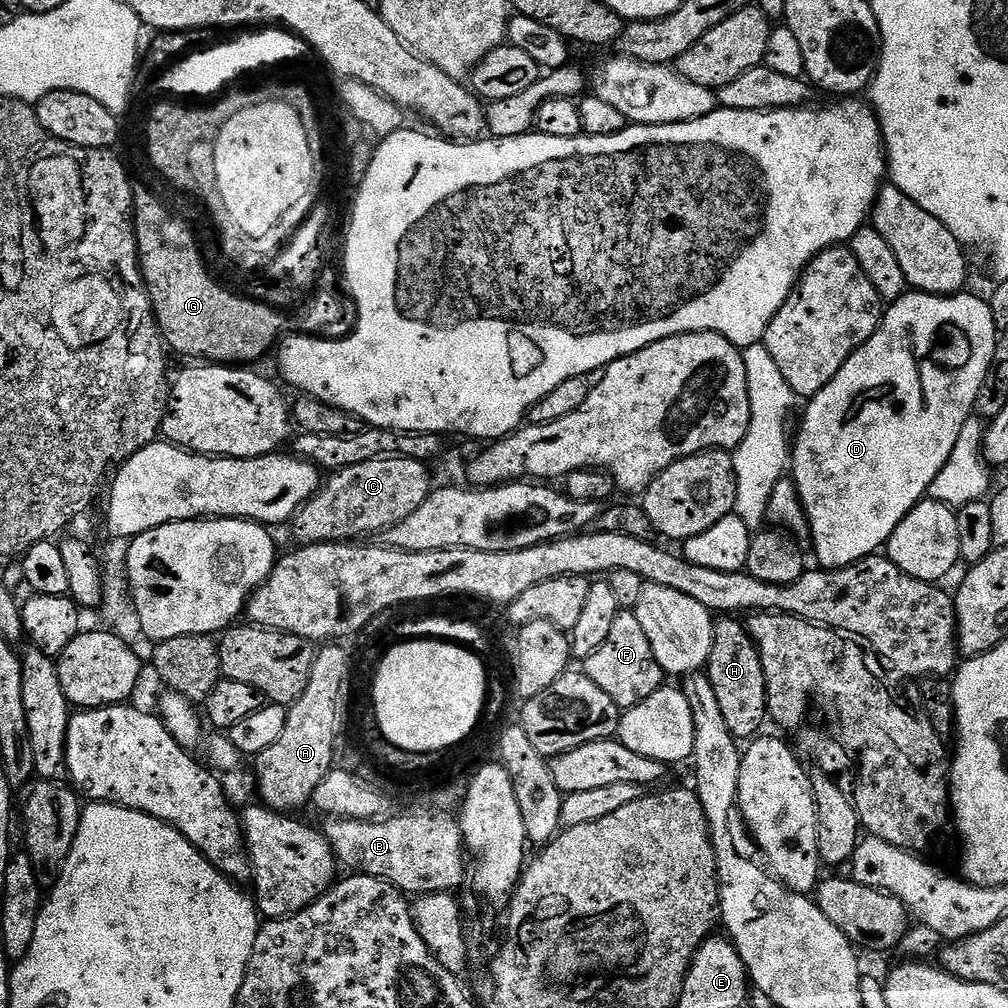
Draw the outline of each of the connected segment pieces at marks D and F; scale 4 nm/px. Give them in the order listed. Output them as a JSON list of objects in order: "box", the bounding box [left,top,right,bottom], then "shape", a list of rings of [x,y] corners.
[{"box":[790,290,998,570],"shape":[[[909,290],[902,298],[891,301],[887,305],[884,317],[880,319],[878,330],[846,358],[842,370],[826,382],[826,386],[816,396],[807,401],[808,409],[804,412],[804,421],[800,429],[795,429],[794,443],[790,448],[790,479],[796,485],[801,506],[804,507],[809,530],[810,544],[816,551],[816,560],[821,569],[831,570],[845,568],[862,558],[879,553],[887,545],[894,530],[910,514],[915,504],[920,503],[928,494],[930,482],[938,478],[938,470],[946,466],[946,458],[950,458],[950,450],[954,450],[954,442],[958,442],[958,434],[962,434],[962,426],[973,419],[978,390],[982,390],[982,382],[986,378],[986,370],[990,370],[992,359],[996,353],[998,333],[994,326],[994,314],[990,310],[987,299],[979,300],[976,296],[953,294],[950,296],[935,296],[929,292]]]},{"box":[582,610,666,710],"shape":[[[621,610],[618,618],[614,618],[614,627],[610,634],[590,658],[582,662],[582,671],[585,676],[599,686],[605,694],[610,694],[614,702],[622,710],[634,707],[650,698],[659,688],[665,687],[666,674],[662,666],[658,666],[658,658],[654,658],[654,650],[650,650],[650,638],[646,638],[639,624],[635,611]]]}]

